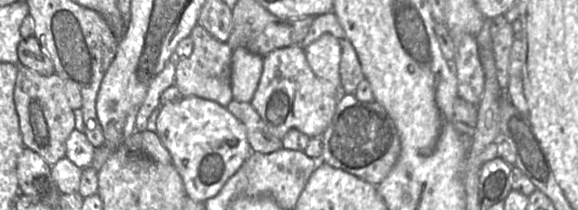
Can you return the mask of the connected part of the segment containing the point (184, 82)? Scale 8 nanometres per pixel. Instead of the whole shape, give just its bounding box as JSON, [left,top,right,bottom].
[175,24,233,107]

